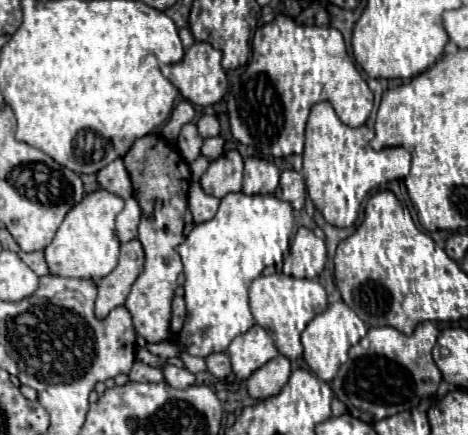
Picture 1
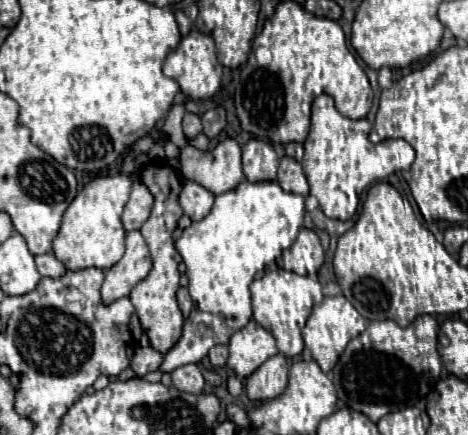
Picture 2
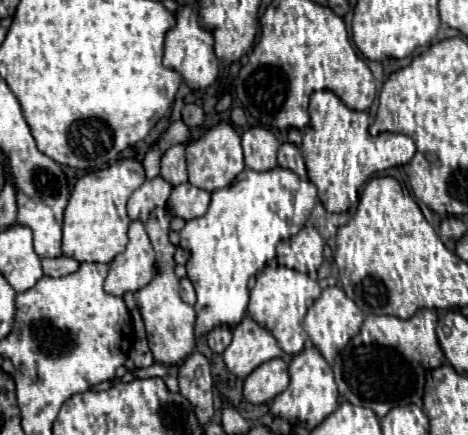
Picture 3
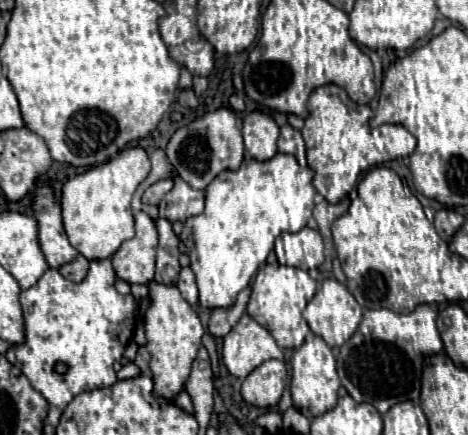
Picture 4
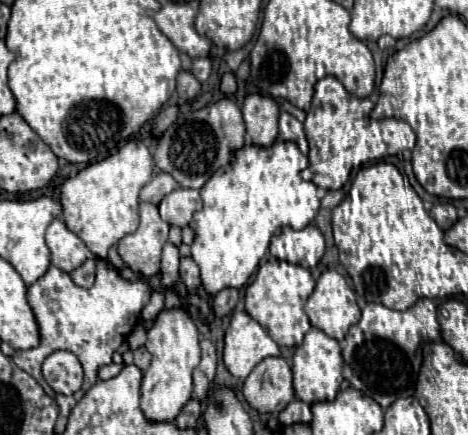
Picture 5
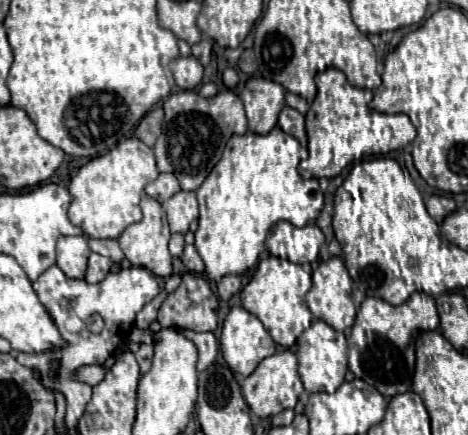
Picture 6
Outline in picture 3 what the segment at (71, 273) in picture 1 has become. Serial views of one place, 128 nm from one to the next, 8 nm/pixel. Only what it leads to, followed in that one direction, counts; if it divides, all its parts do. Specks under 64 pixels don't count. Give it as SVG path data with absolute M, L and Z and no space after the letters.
M136 158L116 160L108 168L78 178L64 212L64 254L78 262L112 262L128 244L130 218L126 214L126 202L132 192L144 184L144 180L146 174L142 162Z

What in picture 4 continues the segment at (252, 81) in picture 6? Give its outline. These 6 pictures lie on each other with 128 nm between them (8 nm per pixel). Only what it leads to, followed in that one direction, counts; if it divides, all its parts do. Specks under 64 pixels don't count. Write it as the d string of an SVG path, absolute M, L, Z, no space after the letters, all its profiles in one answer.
M260 110L246 114L242 136L248 156L256 156L256 160L268 160L268 156L274 156L278 130L280 128L270 114Z

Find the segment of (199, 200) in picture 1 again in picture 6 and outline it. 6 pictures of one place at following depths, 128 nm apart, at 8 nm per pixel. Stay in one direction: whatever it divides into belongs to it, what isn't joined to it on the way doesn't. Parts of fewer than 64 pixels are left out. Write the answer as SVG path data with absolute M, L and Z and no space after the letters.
M178 192L176 196L168 198L164 204L166 216L168 216L168 224L170 224L170 232L178 232L178 234L186 234L192 220L198 218L198 200L194 192Z

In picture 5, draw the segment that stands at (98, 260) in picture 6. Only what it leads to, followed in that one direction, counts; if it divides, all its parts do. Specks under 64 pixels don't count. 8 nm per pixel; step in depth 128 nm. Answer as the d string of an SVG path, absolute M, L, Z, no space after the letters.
M86 260L80 268L76 268L72 274L72 280L82 286L82 288L90 288L94 284L96 278L96 262L94 260Z

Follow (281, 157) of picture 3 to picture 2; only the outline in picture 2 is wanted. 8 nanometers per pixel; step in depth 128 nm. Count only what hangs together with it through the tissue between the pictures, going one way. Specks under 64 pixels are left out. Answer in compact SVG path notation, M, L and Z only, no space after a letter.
M284 156L278 166L278 180L284 184L284 188L288 188L288 192L300 192L302 196L308 196L308 182L298 160Z

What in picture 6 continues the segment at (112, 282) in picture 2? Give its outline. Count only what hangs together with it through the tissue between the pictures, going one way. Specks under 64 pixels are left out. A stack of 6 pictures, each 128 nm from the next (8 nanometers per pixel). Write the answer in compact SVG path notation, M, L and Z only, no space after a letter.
M144 196L140 202L140 208L144 212L144 218L136 224L130 224L118 238L120 248L124 252L124 256L130 260L132 266L142 266L148 268L150 272L154 272L156 276L164 276L168 278L172 274L172 256L168 252L168 240L170 240L170 230L168 230L168 222L164 216L164 210L160 206L158 200Z

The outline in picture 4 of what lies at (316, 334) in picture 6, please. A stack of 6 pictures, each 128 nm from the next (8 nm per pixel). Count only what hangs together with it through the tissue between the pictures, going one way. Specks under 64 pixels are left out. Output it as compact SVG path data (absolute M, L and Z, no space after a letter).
M308 334L304 344L294 350L294 356L290 360L292 366L292 402L294 408L298 408L304 416L320 416L320 412L328 412L328 408L336 406L338 390L340 390L340 378L336 374L336 358L332 354L332 348L316 334Z

